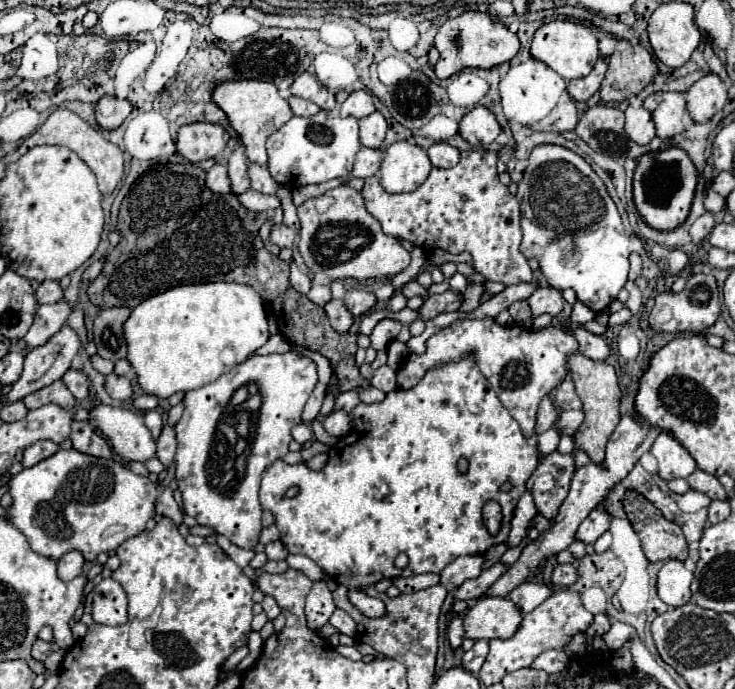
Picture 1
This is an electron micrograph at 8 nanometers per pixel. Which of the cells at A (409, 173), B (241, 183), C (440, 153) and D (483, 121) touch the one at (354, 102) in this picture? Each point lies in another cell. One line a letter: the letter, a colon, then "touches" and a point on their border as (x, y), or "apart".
A: apart
B: apart
C: apart
D: apart

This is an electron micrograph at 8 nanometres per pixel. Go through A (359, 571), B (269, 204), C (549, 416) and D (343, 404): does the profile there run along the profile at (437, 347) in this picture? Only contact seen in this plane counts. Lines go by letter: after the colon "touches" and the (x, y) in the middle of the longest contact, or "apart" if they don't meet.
A: touches (485, 378)
B: apart
C: touches (536, 411)
D: apart

